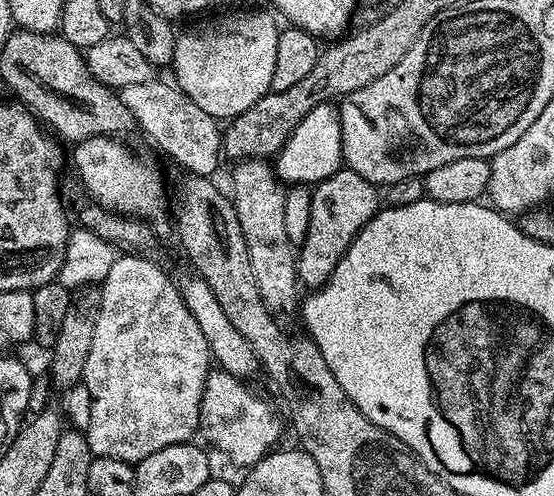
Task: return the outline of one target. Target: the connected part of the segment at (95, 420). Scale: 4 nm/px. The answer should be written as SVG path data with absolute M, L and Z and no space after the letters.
M133 252L122 253L100 283L99 320L95 320L91 356L87 356L83 375L83 384L87 392L91 392L91 424L87 437L93 456L111 456L134 464L151 456L151 452L159 452L159 448L188 442L194 437L193 433L198 433L203 388L211 373L207 338L181 299L178 283L145 258L148 257Z

